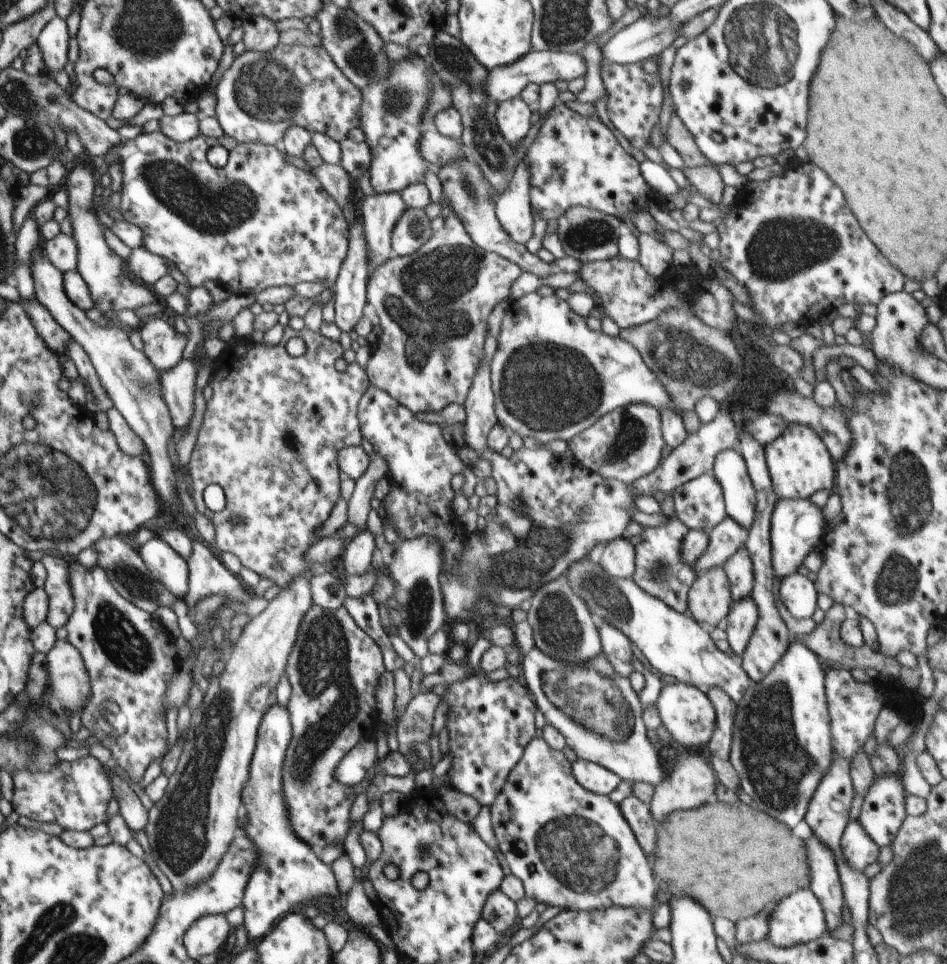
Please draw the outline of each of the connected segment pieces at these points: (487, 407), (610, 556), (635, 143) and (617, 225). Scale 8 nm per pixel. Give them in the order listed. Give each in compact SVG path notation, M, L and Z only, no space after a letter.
M483 359L473 379L465 403L465 444L480 456L487 448L487 436L499 423L495 413L495 396L491 387L489 362Z
M623 536L611 540L604 548L600 564L610 576L632 577L635 571L635 545Z
M608 59L601 60L601 77L609 97L608 118L614 124L614 128L629 140L634 149L639 151L648 146L652 129L659 124L662 102L664 102L664 88L660 73L645 72L643 68L645 61L620 64Z
M582 205L569 208L558 219L558 224L559 239L566 256L578 259L582 263L618 256L619 238L627 232L625 224L618 217Z

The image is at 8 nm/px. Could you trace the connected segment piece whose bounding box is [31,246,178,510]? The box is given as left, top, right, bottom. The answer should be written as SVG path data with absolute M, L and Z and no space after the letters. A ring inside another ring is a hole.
M38 246L31 255L31 273L36 300L51 312L68 333L71 333L73 341L89 354L101 383L105 386L108 396L114 401L114 408L118 409L127 425L145 442L150 455L151 483L155 491L159 492L165 508L170 510L173 506L177 506L174 468L168 456L168 445L173 440L176 428L162 396L163 390L158 380L159 370L153 362L150 362L143 350L136 349L130 342L127 330L118 327L105 328L98 322L88 319L88 314L75 305L65 293L63 274L47 259Z

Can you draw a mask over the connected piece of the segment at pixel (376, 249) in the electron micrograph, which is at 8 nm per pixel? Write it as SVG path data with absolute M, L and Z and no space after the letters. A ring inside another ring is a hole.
M375 192L365 196L362 202L362 222L370 269L383 265L394 256L391 236L398 219L407 207L399 192Z

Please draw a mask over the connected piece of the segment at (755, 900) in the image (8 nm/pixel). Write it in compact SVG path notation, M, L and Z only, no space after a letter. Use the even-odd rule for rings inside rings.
M717 801L695 809L674 811L664 823L657 824L657 851L650 862L658 889L666 892L670 899L676 895L691 896L713 918L722 916L733 922L753 917L789 894L808 889L811 883L805 840L796 837L790 827L756 805L749 806L740 801Z

